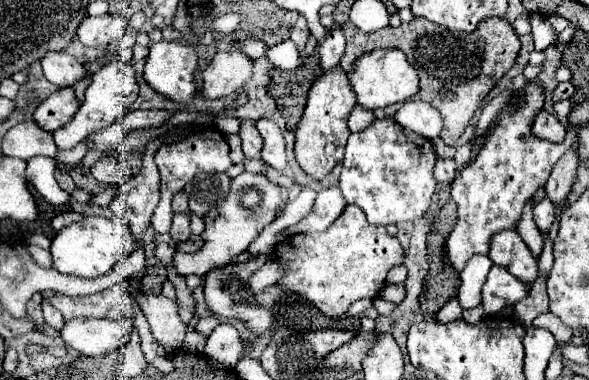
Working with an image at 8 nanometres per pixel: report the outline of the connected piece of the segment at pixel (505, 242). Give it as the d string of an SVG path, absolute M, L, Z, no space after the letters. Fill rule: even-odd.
M504 230L498 232L498 236L492 236L488 258L494 264L504 266L518 280L534 284L534 280L538 278L536 258L530 254L528 246L522 242L516 230Z

